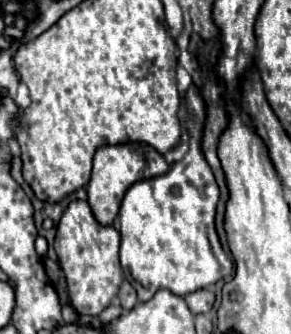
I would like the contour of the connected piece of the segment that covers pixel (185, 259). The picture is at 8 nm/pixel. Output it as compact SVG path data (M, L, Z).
M190 85L184 97L188 151L184 161L174 163L168 173L134 183L120 205L120 259L134 279L138 301L152 299L158 289L186 297L198 289L206 289L232 273L234 265L226 259L216 233L216 205L220 189L214 173L202 153L202 133L206 123L206 103L196 85Z

